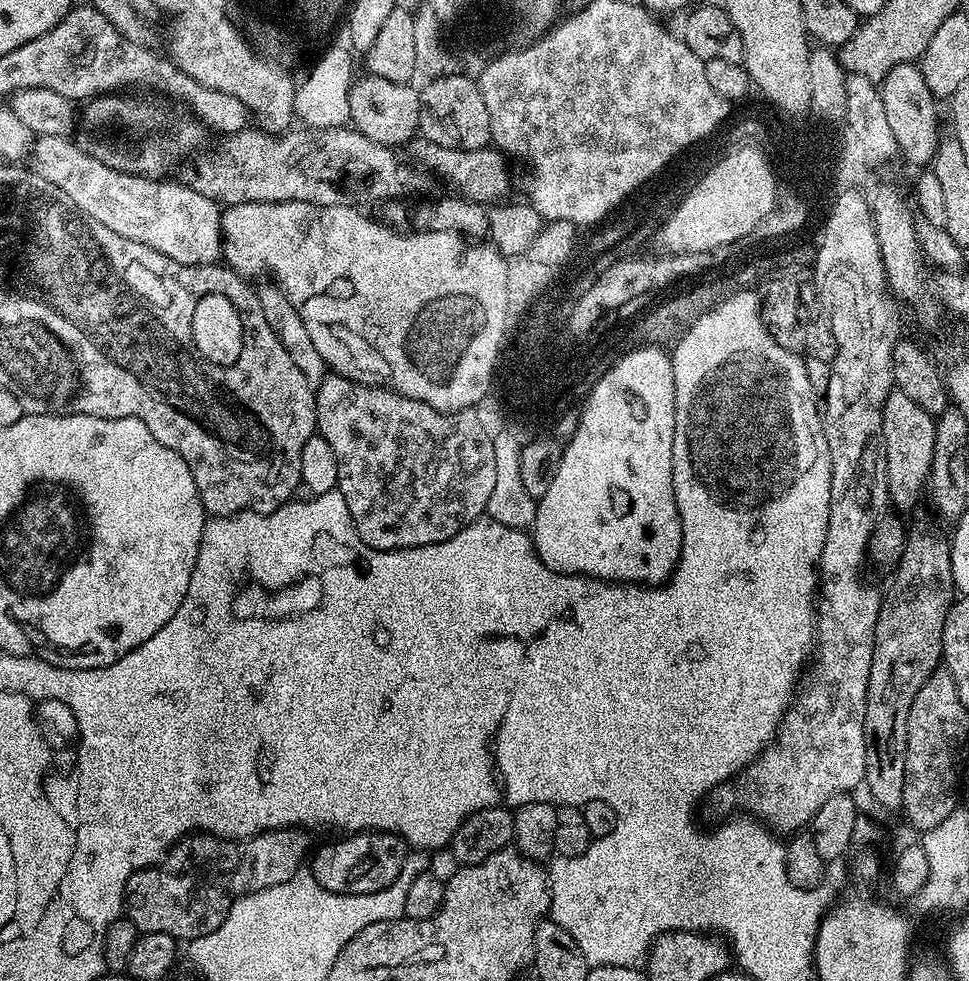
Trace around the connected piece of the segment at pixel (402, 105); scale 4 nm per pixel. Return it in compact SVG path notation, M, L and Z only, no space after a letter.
M371 74L357 75L350 90L350 124L356 131L366 134L379 144L401 146L420 128L422 96L408 82L387 80Z

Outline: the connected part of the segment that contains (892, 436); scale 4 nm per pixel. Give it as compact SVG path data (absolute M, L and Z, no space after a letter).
M898 390L889 392L882 414L884 436L884 461L888 479L888 498L891 507L912 508L925 495L928 476L932 473L934 434L936 421L933 413L922 410L918 402L906 398Z

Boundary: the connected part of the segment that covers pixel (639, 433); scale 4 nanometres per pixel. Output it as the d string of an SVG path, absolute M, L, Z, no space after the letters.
M637 354L618 367L611 376L604 379L595 397L589 403L589 413L584 420L575 421L576 437L564 444L564 453L560 459L558 475L554 477L554 486L546 490L543 500L536 505L536 523L534 525L534 543L540 561L556 572L566 572L577 576L594 574L597 580L619 582L621 584L643 584L653 582L661 585L672 575L676 563L680 561L682 550L682 526L680 515L674 506L672 494L672 425L674 423L674 393L672 390L671 359L654 354Z

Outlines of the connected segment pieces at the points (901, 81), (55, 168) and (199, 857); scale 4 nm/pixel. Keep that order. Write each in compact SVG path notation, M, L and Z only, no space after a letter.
M915 63L896 64L879 81L878 87L899 155L904 155L912 164L927 165L940 145L942 129L936 121L937 101L930 86L926 86L926 78L922 78L922 70Z
M66 136L39 137L34 144L34 171L62 190L78 211L102 222L102 226L110 226L122 238L142 242L166 254L166 258L174 258L174 262L214 264L221 259L221 205L198 194L187 183L174 184L170 178L151 180L114 170L91 151L83 152L74 141Z
M301 827L276 828L273 832L260 832L248 840L221 840L219 836L189 834L181 838L160 863L132 873L124 891L124 912L127 919L134 922L141 934L170 934L180 942L210 934L222 926L226 914L230 914L232 904L239 896L249 896L270 886L278 886L295 872L301 871L303 864L300 863L303 860L305 863L310 852L308 836L309 833Z

